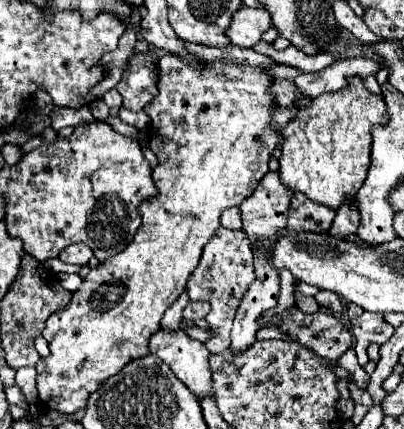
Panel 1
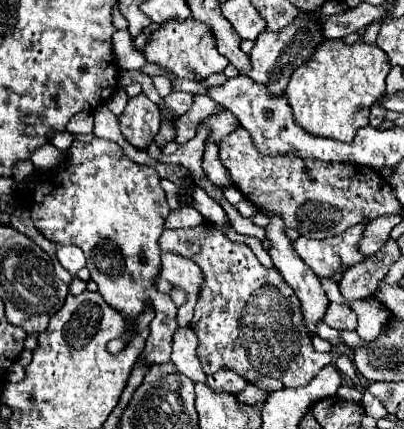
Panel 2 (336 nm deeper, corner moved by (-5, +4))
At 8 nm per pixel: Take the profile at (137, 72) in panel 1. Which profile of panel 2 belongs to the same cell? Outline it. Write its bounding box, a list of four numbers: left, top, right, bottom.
[119,93,161,149]

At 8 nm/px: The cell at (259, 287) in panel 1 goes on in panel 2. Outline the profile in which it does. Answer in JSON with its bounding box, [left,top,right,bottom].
[207,369,245,393]

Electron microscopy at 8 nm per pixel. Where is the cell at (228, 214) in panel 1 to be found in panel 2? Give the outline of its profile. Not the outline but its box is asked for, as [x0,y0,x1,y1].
[165,205,207,229]

